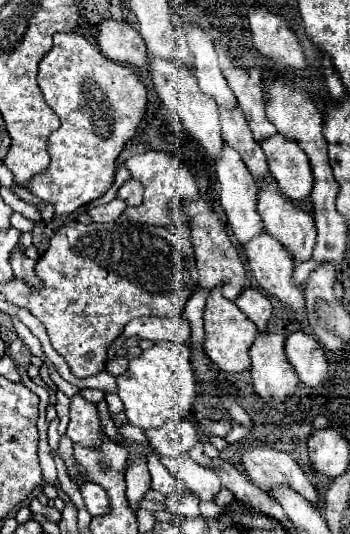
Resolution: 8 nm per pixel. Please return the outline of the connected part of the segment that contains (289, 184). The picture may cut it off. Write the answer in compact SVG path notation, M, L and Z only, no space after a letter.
M274 134L260 140L260 146L268 158L270 174L276 178L280 192L290 200L304 200L312 192L312 170L308 156L296 144L296 140L284 134Z

